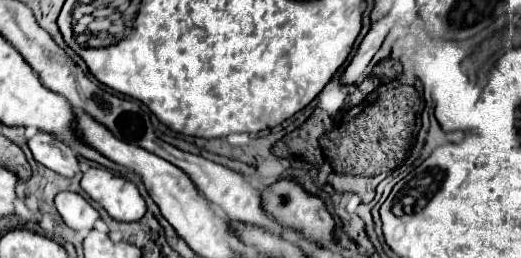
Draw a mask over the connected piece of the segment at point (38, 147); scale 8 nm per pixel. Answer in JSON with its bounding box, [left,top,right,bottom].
[28,133,78,177]

